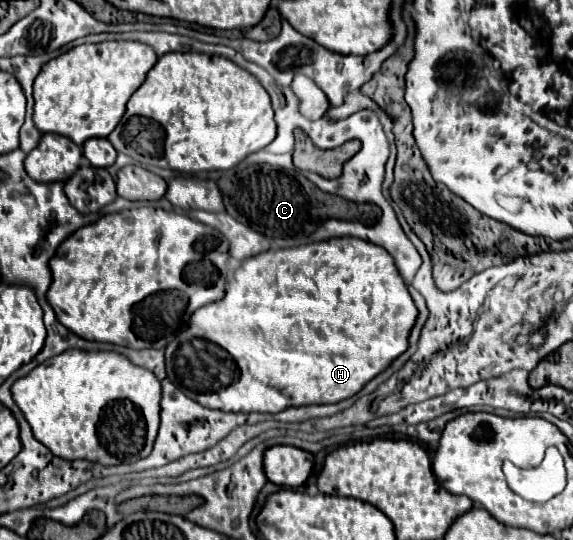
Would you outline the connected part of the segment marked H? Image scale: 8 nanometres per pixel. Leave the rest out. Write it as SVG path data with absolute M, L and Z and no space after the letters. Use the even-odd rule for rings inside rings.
M331 238L327 242L313 242L295 248L281 248L281 250L267 250L251 260L245 260L239 270L235 270L227 294L223 300L215 304L207 304L191 316L191 324L183 330L165 350L165 364L169 380L185 392L191 400L225 412L281 412L289 406L309 406L309 404L335 404L345 398L355 396L369 380L381 374L397 356L401 356L409 348L409 334L415 326L419 310L395 266L393 256L387 254L385 248L375 246L371 242L363 242L359 238ZM215 344L227 350L229 354L215 354Z

